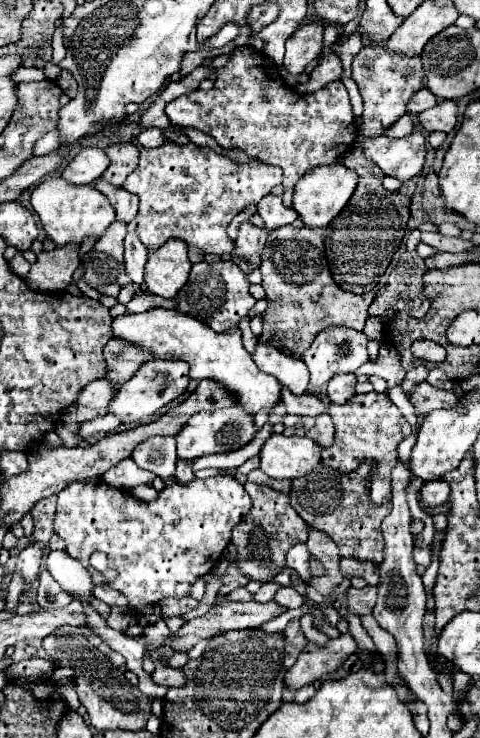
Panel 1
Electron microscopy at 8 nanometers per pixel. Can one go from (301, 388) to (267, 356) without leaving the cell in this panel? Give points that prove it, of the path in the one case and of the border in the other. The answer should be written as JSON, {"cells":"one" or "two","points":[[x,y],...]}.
{"cells":"one","points":[[282,370]]}

